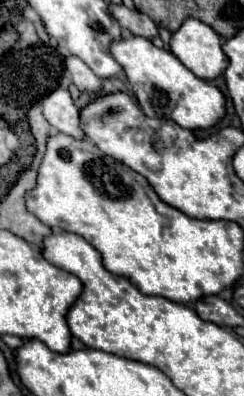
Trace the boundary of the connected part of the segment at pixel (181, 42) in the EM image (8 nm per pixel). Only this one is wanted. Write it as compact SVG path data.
M186 19L180 29L176 29L170 37L170 51L200 79L214 79L218 75L224 73L224 69L228 67L228 57L224 55L222 47L220 47L220 35L208 27L206 23L198 21L198 19Z

